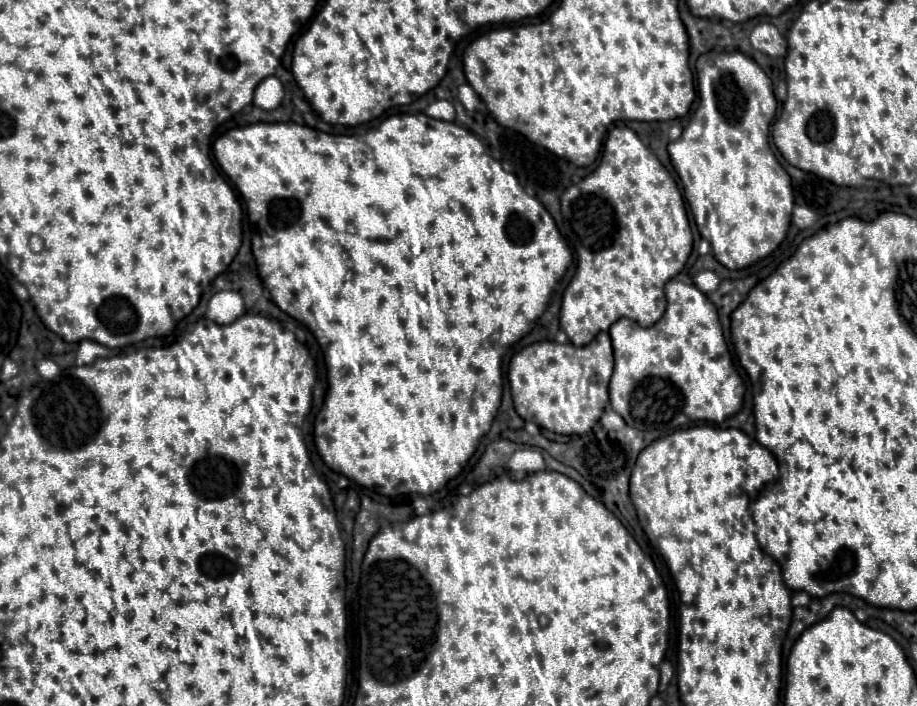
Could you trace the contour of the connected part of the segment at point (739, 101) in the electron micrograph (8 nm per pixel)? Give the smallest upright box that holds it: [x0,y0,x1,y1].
[669,52,793,270]

